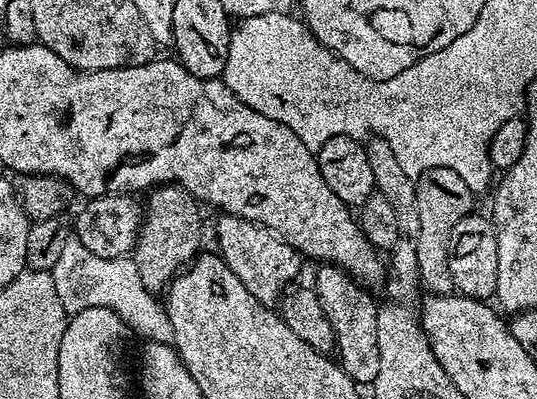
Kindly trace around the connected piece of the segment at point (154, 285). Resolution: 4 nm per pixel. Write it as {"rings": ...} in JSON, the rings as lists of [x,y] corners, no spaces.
{"rings":[[[177,183],[153,187],[147,196],[148,205],[145,203],[142,208],[134,259],[138,274],[142,278],[142,286],[146,286],[146,290],[153,294],[160,294],[167,289],[175,276],[187,269],[201,251],[200,239],[204,236],[204,228],[200,225],[199,212],[202,208],[198,201]]]}

